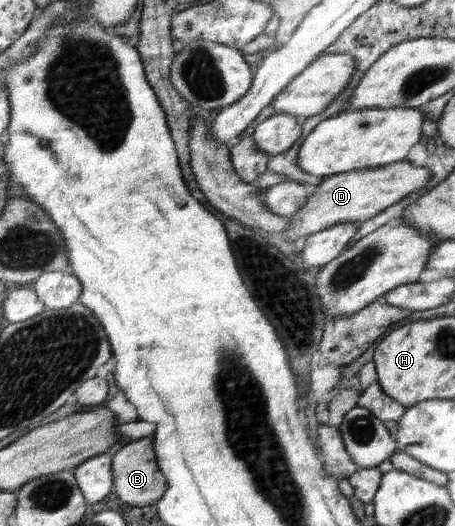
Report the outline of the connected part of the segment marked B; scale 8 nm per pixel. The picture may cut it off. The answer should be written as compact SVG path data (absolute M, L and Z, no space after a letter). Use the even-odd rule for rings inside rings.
M147 437L127 442L123 447L113 452L113 494L116 494L122 502L134 504L134 506L148 506L155 504L167 492L167 478L159 469L157 454L154 448L154 438Z

